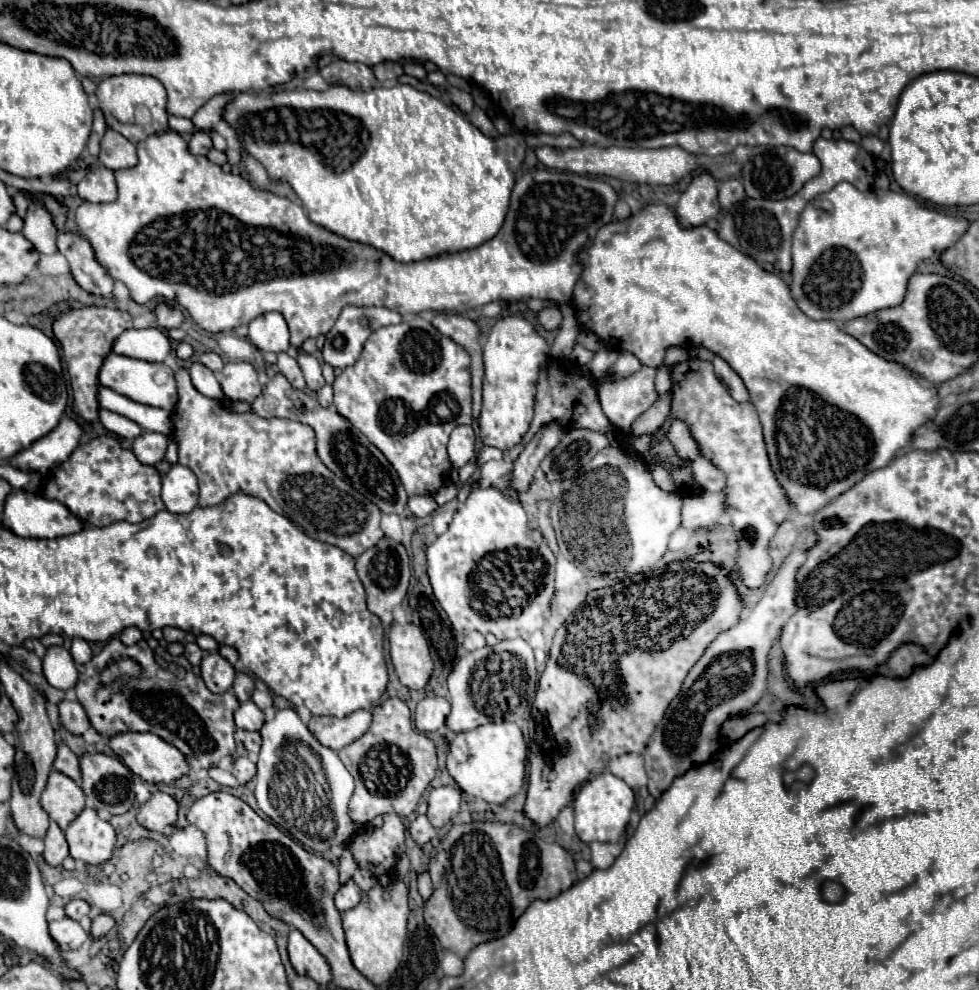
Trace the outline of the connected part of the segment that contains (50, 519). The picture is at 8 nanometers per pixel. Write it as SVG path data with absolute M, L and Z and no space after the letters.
M13 491L11 495L7 495L7 503L3 509L3 525L11 527L15 535L31 535L39 539L63 537L63 535L79 533L83 529L83 521L75 517L71 511L67 511L67 507L63 507L59 501L35 497L29 491Z

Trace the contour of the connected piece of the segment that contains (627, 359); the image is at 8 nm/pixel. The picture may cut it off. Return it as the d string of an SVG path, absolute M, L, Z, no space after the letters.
M621 353L619 359L615 361L615 365L609 369L609 379L619 379L619 377L627 377L633 375L635 371L641 369L639 359L635 359L635 355L631 353Z

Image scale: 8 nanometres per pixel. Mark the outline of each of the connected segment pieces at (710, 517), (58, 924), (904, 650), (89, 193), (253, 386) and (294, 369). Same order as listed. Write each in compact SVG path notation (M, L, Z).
M695 493L685 497L683 501L683 525L687 527L713 527L723 515L723 499L721 493Z
M69 917L59 919L59 921L51 921L49 923L49 933L57 941L61 951L77 949L89 939L89 933L79 925L79 921L73 921Z
M917 643L899 645L887 659L887 665L891 667L893 675L897 675L897 677L905 677L911 673L911 669L915 665L927 665L927 663L931 663L931 657Z
M95 165L95 169L91 169L79 181L77 189L79 197L89 203L111 203L117 199L117 185L113 179L113 171L103 165Z
M227 363L221 371L221 389L225 397L231 401L247 401L251 403L255 397L261 395L261 385L257 381L255 369L245 363Z
M279 353L277 367L279 367L279 371L287 377L287 381L295 389L305 389L305 379L303 379L303 373L301 373L301 369L299 369L299 365L297 365L295 359L291 359L287 353Z

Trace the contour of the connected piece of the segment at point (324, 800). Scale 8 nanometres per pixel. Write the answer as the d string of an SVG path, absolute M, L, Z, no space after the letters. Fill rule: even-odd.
M279 709L271 721L263 723L259 735L263 739L257 761L257 777L255 777L257 779L255 797L259 809L275 825L291 833L291 837L297 839L305 849L313 849L315 853L323 853L329 847L347 841L353 833L353 821L349 819L347 803L353 795L355 785L339 755L333 749L321 745L293 709Z

